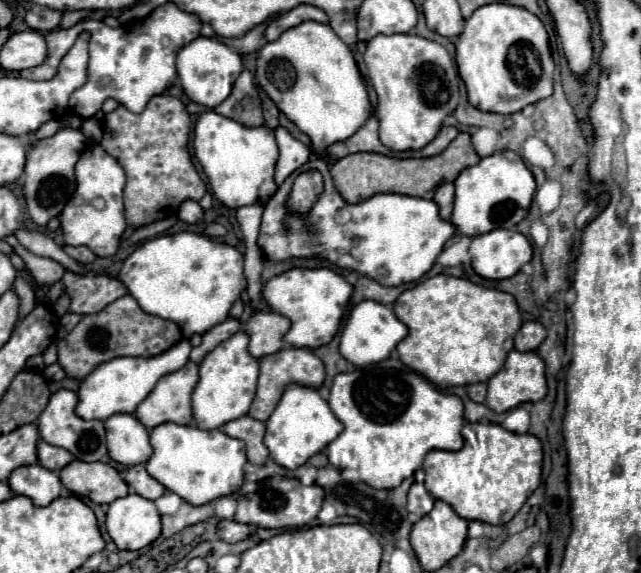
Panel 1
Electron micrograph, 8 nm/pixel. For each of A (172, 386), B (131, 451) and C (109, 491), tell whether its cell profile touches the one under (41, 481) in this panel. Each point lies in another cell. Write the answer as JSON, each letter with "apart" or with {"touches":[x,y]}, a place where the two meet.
{"A":"apart","B":"apart","C":{"touches":[60,479]}}

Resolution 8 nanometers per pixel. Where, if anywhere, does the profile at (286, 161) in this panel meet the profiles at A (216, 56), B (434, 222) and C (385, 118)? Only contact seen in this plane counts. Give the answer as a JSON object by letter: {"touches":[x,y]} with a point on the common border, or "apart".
{"A":"apart","B":{"touches":[293,171]},"C":"apart"}

